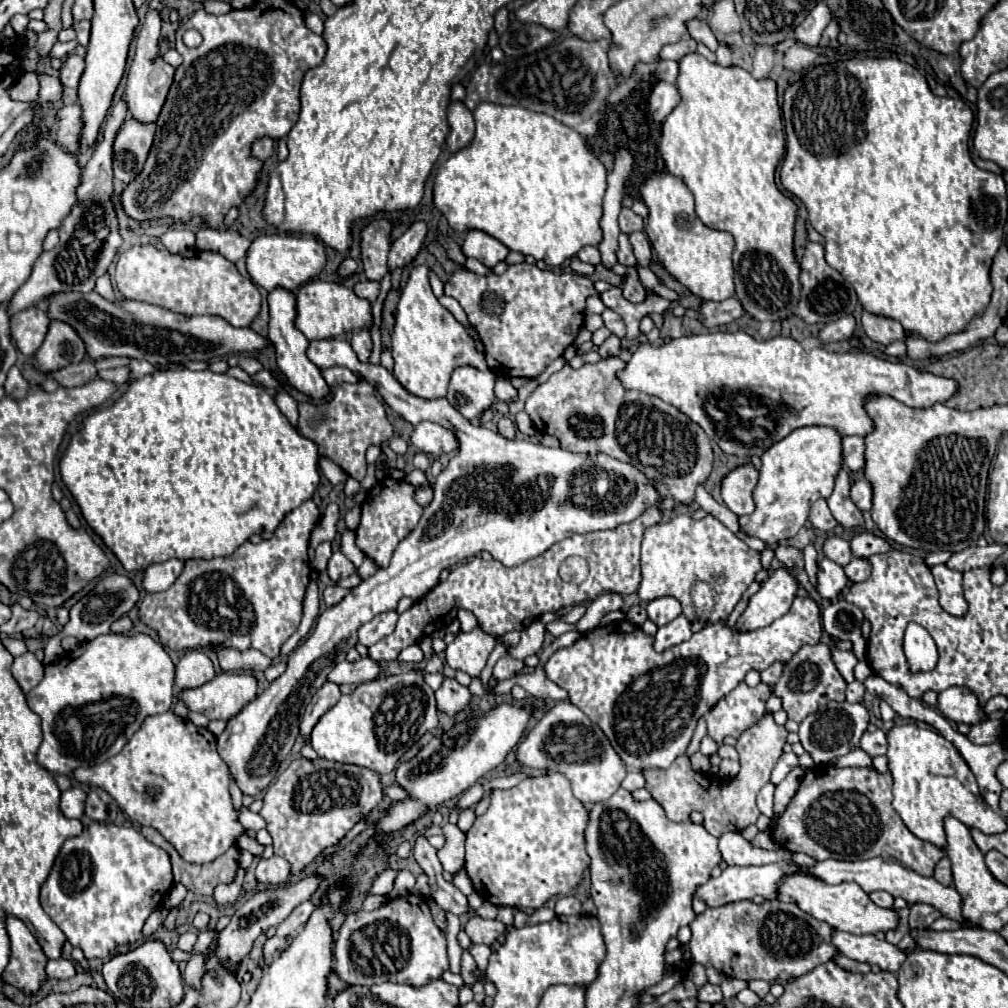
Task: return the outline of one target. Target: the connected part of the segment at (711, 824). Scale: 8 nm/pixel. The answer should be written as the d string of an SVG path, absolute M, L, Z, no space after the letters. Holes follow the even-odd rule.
M763 715L755 725L751 725L739 735L735 747L739 751L741 769L729 783L723 783L723 779L713 777L709 773L695 773L691 769L689 757L681 755L667 769L643 769L641 773L645 777L645 789L665 809L665 815L671 821L683 821L693 811L699 811L705 819L705 829L711 835L719 837L725 831L741 833L747 825L753 825L759 817L755 797L759 789L765 783L769 783L771 769L779 761L785 741L787 741L787 729L783 725L777 725L771 715ZM699 781L705 781L705 785L701 785Z

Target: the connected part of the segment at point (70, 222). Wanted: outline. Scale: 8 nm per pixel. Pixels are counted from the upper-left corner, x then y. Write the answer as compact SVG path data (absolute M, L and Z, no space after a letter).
M121 97L119 103L115 103L107 115L105 129L103 129L103 141L97 143L93 157L89 159L87 167L83 169L81 183L77 187L77 203L71 209L71 213L63 219L59 225L59 243L51 251L43 251L39 259L33 265L33 273L29 279L17 289L13 299L7 305L7 313L15 315L17 311L23 311L39 301L45 301L47 295L59 293L59 291L91 291L95 287L95 281L99 275L103 275L115 257L121 235L117 229L117 215L111 203L113 193L113 151L111 143L115 139L115 131L119 131L119 123L127 117L127 101Z

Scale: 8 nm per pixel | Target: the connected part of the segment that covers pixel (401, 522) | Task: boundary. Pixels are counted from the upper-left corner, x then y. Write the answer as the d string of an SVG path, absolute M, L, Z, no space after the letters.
M391 477L381 479L373 491L365 497L363 505L361 505L361 523L355 529L357 533L357 545L359 549L375 561L375 565L379 569L387 569L391 555L395 551L395 547L417 527L423 507L419 507L413 499L415 487L411 487L407 481L397 481Z

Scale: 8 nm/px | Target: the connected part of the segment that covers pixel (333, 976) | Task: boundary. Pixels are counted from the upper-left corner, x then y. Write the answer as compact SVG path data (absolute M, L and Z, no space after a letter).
M331 971L327 975L327 1001L333 1001L335 995L339 995L341 991L345 991L349 987L349 983L345 983L335 971Z

